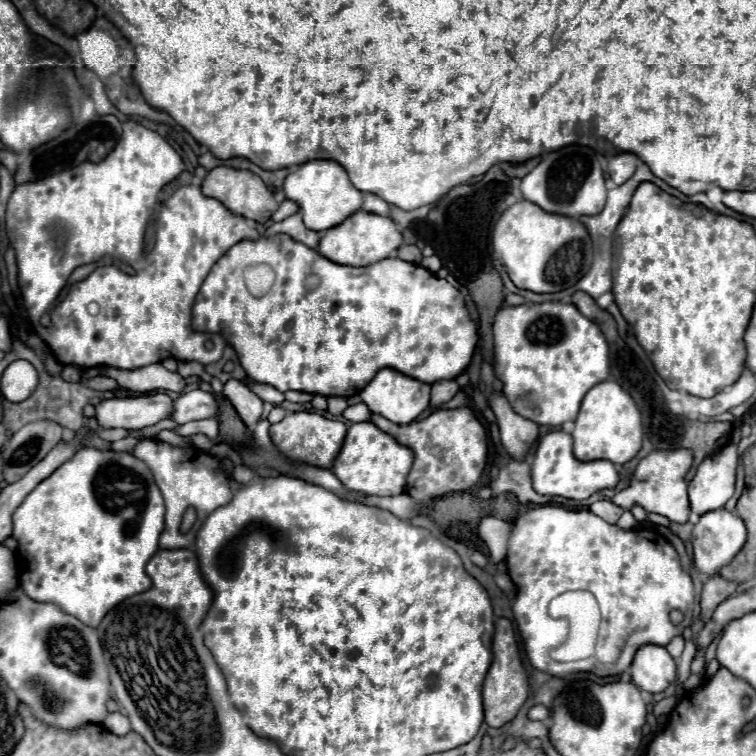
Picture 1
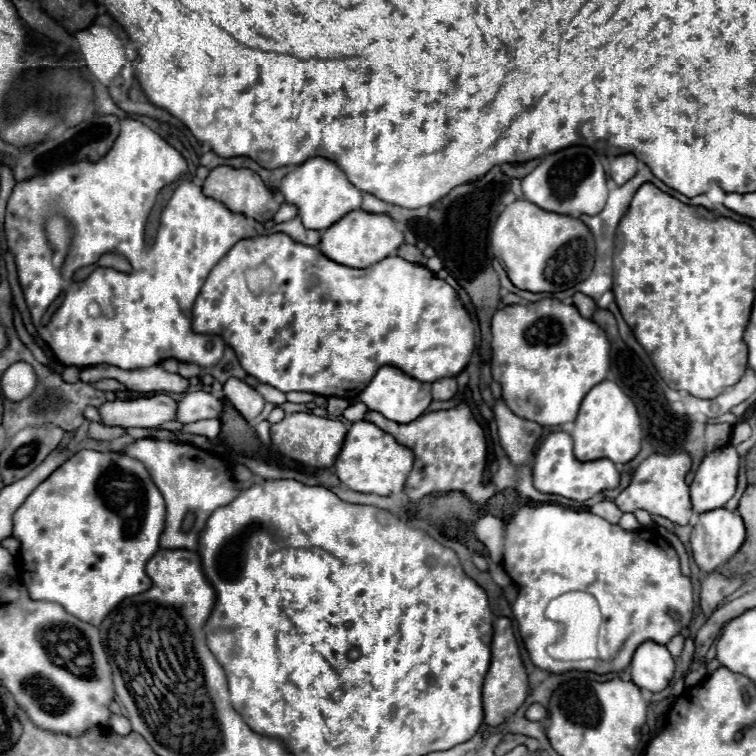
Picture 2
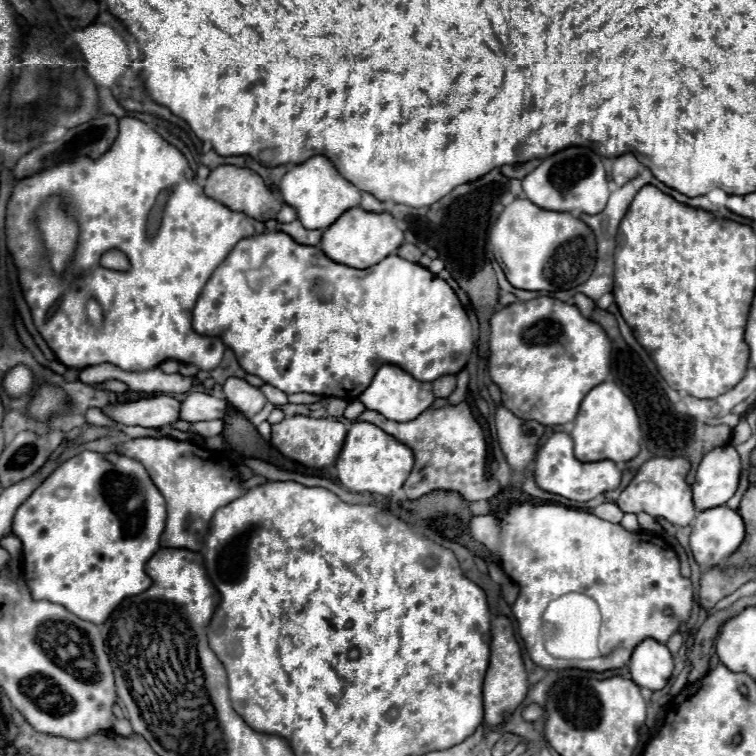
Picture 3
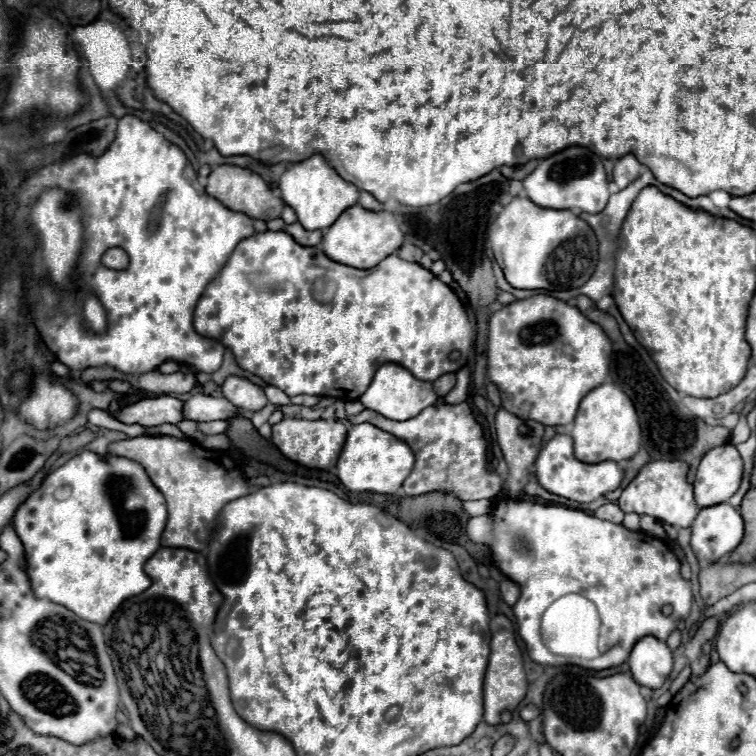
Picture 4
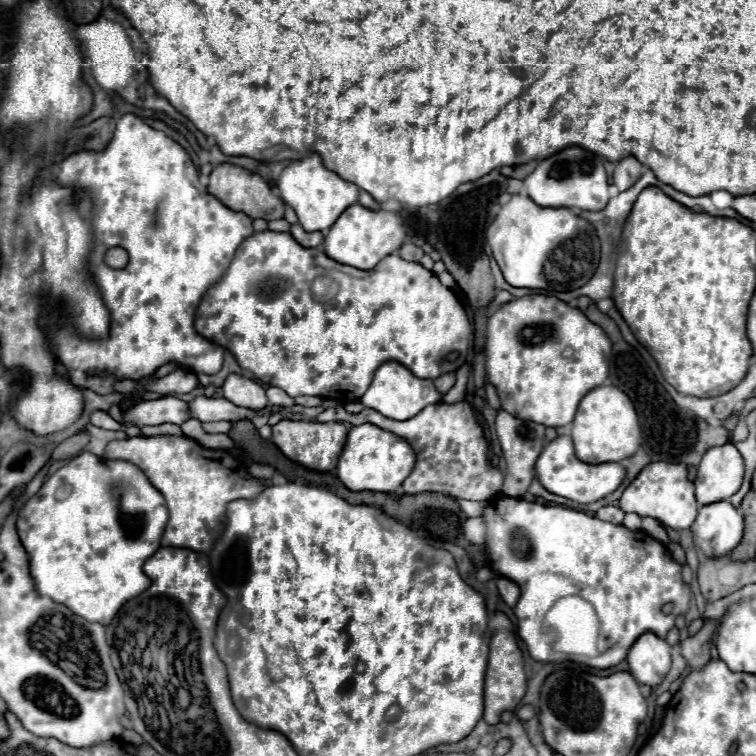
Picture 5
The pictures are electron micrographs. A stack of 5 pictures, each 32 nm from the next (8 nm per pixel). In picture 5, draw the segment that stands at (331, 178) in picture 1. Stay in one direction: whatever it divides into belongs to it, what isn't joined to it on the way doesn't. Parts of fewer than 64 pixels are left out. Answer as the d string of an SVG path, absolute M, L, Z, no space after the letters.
M310 154L302 160L294 160L278 178L280 198L294 208L298 220L306 232L328 230L334 220L352 204L358 202L358 186L352 182L342 180L336 172L328 170L318 154Z

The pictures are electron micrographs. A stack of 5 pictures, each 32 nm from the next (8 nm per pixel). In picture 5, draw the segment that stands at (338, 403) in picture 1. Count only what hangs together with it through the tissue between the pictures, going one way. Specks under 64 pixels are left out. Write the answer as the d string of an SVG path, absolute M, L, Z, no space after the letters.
M468 402L434 404L430 408L424 408L418 416L404 422L384 418L382 414L370 408L358 414L348 414L340 404L326 408L318 418L314 418L314 422L350 422L352 426L370 422L382 430L404 438L416 452L416 466L402 484L404 494L442 492L464 500L490 500L502 490L502 474L488 462L488 442Z

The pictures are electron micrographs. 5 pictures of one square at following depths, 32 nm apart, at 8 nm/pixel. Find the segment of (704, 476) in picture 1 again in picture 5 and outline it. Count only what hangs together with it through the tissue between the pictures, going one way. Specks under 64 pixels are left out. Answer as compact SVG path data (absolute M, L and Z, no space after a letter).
M732 444L710 448L702 458L698 466L698 476L694 480L698 504L708 506L728 500L740 490L742 476L744 460Z

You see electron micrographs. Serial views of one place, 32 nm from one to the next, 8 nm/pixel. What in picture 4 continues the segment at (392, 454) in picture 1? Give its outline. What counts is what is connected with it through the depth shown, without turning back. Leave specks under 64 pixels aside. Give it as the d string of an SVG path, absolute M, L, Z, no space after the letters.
M354 424L348 430L346 444L336 464L338 480L350 492L374 492L374 494L394 494L408 478L414 466L414 452L408 444L402 444L396 436L374 428L374 424Z

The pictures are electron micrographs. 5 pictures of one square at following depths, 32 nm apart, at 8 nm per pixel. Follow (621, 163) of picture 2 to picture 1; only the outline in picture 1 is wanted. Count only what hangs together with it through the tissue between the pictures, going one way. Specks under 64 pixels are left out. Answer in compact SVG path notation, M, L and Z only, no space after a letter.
M618 154L610 158L608 174L616 184L622 184L622 180L628 180L630 176L634 176L636 164L638 164L638 158L634 154Z

